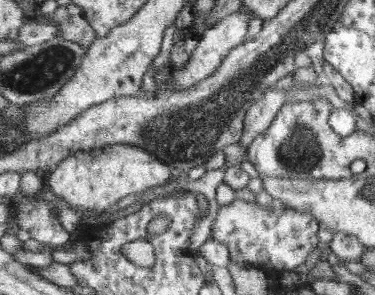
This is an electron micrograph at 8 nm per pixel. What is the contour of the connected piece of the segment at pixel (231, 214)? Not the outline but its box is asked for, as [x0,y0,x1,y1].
[212,200,324,278]

